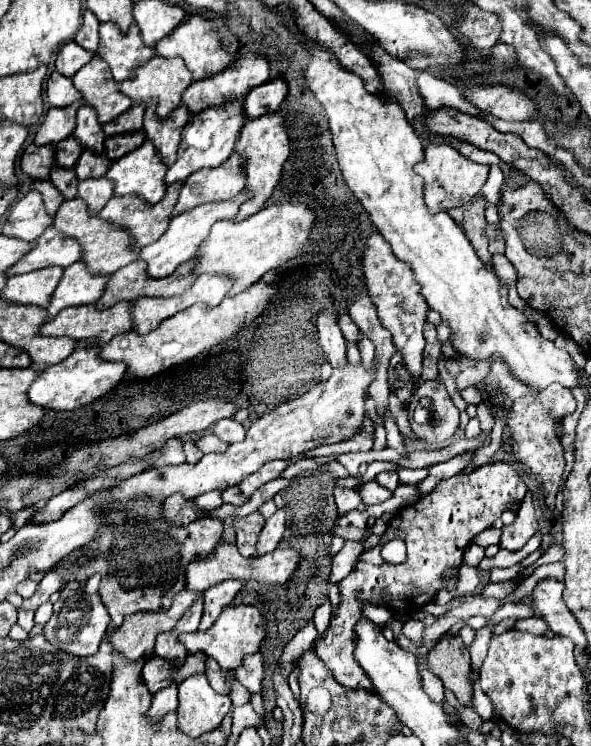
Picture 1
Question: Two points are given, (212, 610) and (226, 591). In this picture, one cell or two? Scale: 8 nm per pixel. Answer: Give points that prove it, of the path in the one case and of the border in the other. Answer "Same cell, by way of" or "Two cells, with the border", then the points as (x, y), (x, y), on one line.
Same cell, by way of (219, 599)

